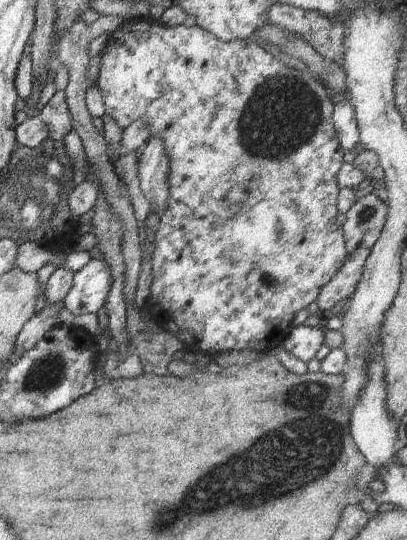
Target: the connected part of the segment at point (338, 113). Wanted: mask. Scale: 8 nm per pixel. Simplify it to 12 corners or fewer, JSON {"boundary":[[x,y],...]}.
{"boundary":[[348,100],[333,104],[340,146],[354,152],[359,132]]}

